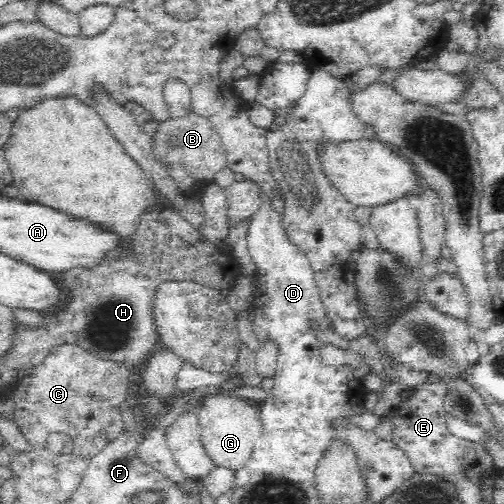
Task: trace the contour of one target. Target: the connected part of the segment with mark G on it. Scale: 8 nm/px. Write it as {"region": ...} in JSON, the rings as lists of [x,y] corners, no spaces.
{"region":[[[213,394],[201,400],[196,413],[203,447],[215,466],[240,470],[250,458],[255,443],[263,433],[263,422],[258,410],[246,400],[242,400],[242,397]]]}

